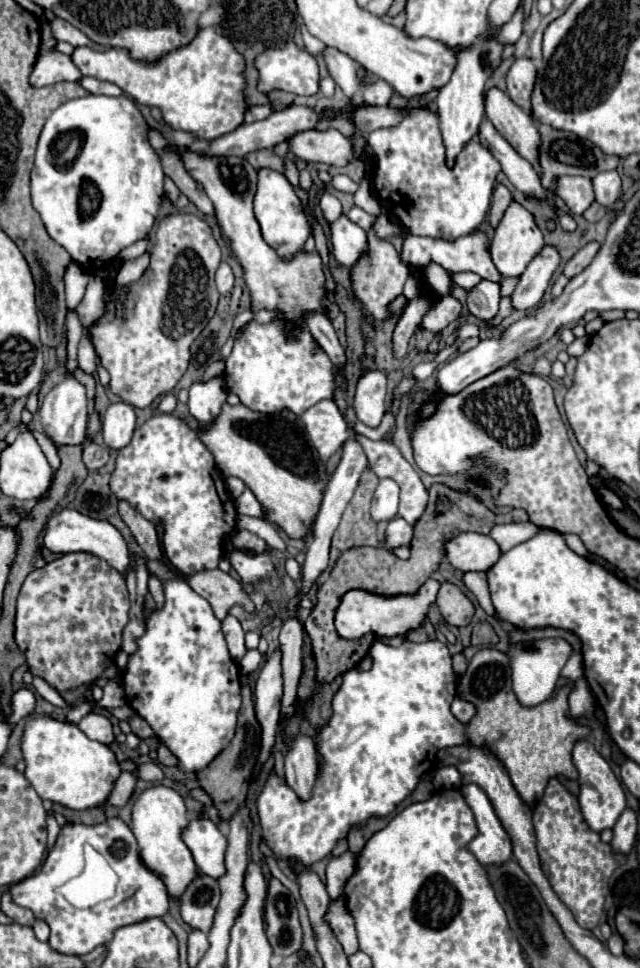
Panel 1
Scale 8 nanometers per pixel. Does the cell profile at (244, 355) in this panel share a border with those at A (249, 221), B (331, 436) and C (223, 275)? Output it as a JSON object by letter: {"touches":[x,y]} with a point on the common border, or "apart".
{"A":{"touches":[283,328]},"B":{"touches":[315,404]},"C":"apart"}

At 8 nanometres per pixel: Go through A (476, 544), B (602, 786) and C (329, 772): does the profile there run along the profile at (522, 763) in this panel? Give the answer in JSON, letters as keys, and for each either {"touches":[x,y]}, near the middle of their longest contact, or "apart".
{"A":"apart","B":{"touches":[572,757]},"C":{"touches":[465,733]}}

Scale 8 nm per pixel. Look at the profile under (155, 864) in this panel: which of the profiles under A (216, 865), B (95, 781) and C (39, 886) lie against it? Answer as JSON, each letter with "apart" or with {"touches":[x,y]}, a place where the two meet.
{"A":{"touches":[187,845]},"B":"apart","C":{"touches":[143,861]}}

